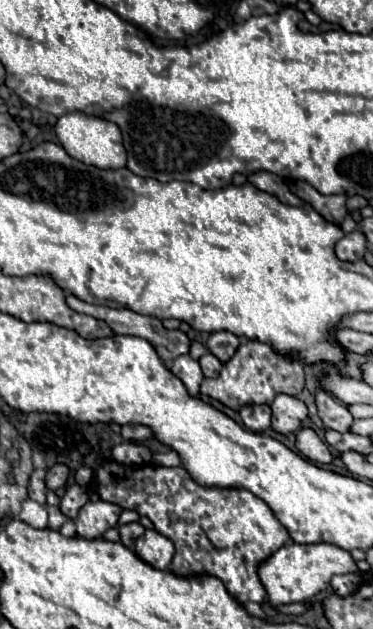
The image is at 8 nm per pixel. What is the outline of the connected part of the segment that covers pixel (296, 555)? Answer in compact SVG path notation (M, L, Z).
M288 543L280 547L276 553L272 553L266 561L258 567L258 577L266 589L270 605L290 605L290 603L302 603L316 593L324 591L330 583L330 579L338 573L350 573L356 571L356 563L350 557L348 551L330 545L330 543L312 543L312 545L298 545Z

